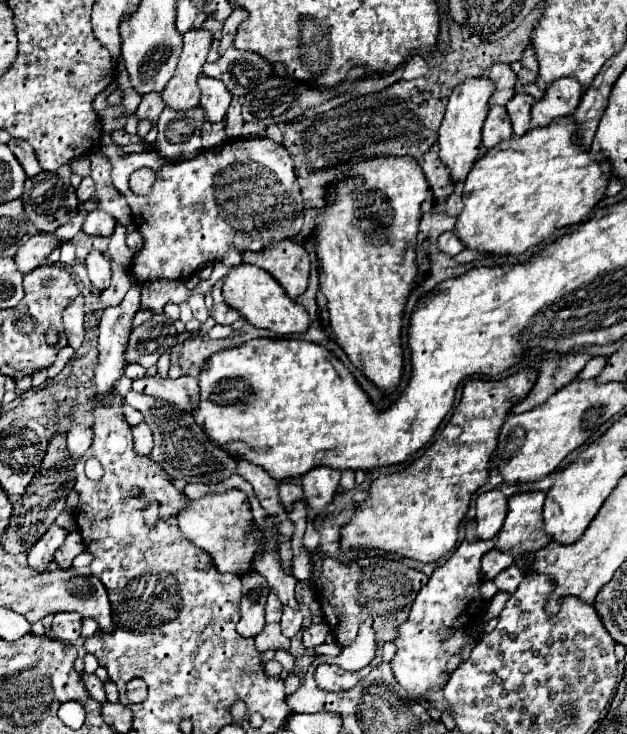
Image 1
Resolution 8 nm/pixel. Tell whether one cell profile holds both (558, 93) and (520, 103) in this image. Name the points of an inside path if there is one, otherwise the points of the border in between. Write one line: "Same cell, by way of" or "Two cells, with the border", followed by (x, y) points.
Two cells, with the border (531, 128), (530, 113), (531, 108), (533, 107), (533, 104), (535, 104), (536, 101)

